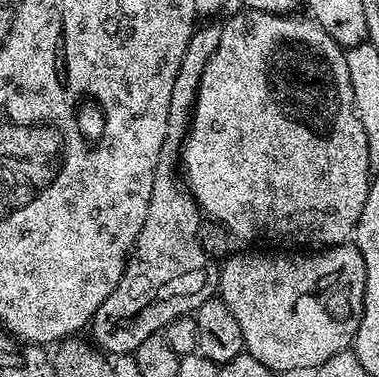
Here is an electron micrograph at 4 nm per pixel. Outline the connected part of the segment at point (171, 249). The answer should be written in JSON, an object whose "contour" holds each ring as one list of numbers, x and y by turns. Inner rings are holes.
{"contour":[[215,20,208,22,211,22,208,26,200,25,191,35,189,48,185,48,185,56,181,56,181,68,177,68,177,80,173,80,165,144,161,144,145,224,141,224,141,232,128,253,127,267,117,288,113,288,105,304,101,304,91,318,90,341,108,356,134,355,136,348,149,340,149,336,166,331,173,320,194,315,201,304,213,297,219,284,217,262,202,250,199,205,181,185,177,173,201,76,205,76,205,64,213,60,213,52,217,52,217,44,221,44,222,25,218,21,215,23]]}

